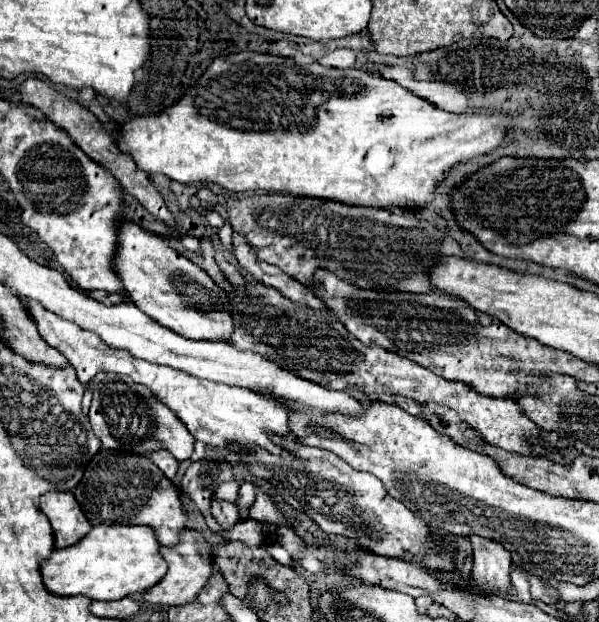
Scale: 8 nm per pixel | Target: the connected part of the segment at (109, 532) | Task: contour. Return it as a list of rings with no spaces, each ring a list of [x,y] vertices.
[[[99,524],[92,526],[91,530],[73,546],[63,550],[53,550],[45,562],[41,562],[41,578],[43,586],[53,596],[87,596],[91,600],[121,600],[131,594],[145,592],[147,588],[155,586],[165,576],[165,560],[159,554],[159,542],[147,526],[133,524]]]

